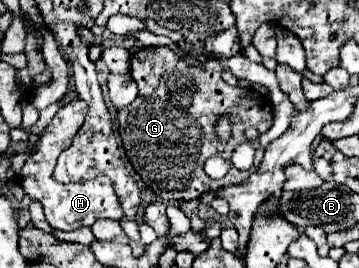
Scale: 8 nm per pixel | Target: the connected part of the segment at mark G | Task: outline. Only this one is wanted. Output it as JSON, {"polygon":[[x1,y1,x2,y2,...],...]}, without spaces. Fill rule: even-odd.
{"polygon":[[141,48,131,54,129,74,135,80,139,94,131,104,117,110,119,134,135,172,159,198,167,202,187,202,205,192,217,192,229,184,243,182,243,178,249,178,249,174,261,164,263,150,253,140,257,154,251,170,243,172,231,166,227,176,221,180,211,180,203,172,203,162,215,154,231,160,233,148,241,142,249,142,245,136,247,128,255,128,263,134,273,126,271,100,261,96,257,90,229,86,221,78,221,72,223,70,217,64,207,64,203,70,193,68,169,48],[223,116,233,118,235,124,231,124,231,138,221,144,217,142,215,124]]}

